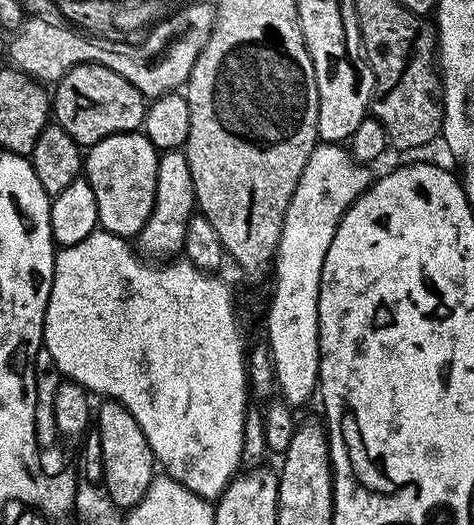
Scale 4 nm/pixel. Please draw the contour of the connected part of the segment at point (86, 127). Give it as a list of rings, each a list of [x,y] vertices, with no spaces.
[[[77,64],[75,68],[64,73],[61,80],[57,81],[55,88],[58,89],[53,89],[52,92],[53,119],[64,130],[68,130],[68,134],[80,146],[95,144],[121,132],[137,132],[143,127],[148,107],[147,97],[142,96],[140,90],[136,90],[136,86],[132,86],[132,82],[128,82],[120,74],[108,70],[103,64]]]

